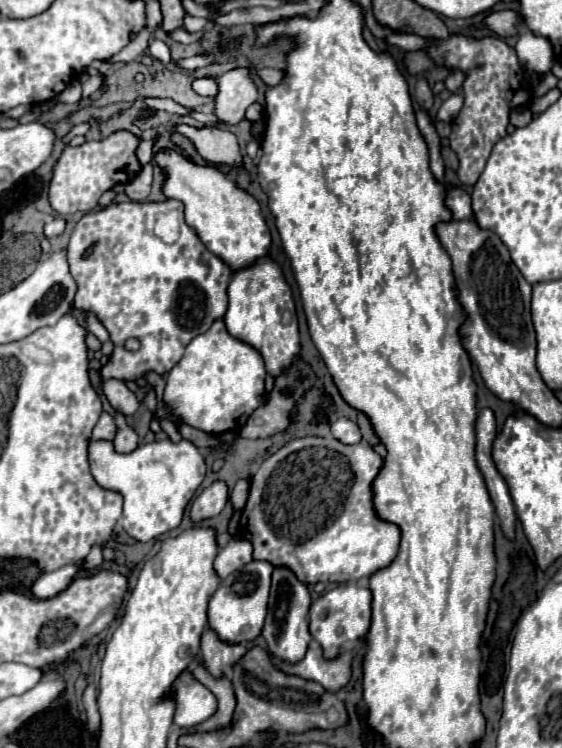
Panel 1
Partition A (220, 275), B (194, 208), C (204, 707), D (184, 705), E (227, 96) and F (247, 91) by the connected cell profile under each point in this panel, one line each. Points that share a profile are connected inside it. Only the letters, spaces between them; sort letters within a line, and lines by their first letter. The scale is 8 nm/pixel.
A
B
C D
E F

